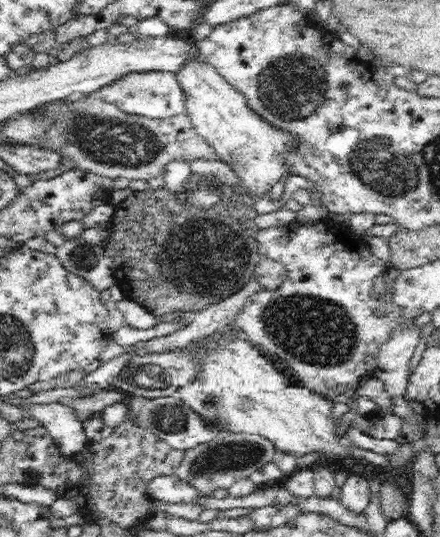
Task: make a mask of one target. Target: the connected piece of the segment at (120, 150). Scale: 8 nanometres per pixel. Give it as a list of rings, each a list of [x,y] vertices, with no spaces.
[[[96,92],[43,104],[33,110],[25,110],[19,117],[23,120],[31,118],[33,122],[47,122],[43,135],[30,139],[29,144],[34,144],[45,153],[56,153],[60,159],[71,159],[75,168],[112,180],[126,177],[129,180],[136,178],[148,181],[151,177],[159,176],[161,166],[171,160],[192,162],[195,158],[217,159],[214,149],[202,137],[197,136],[185,113],[175,115],[169,121],[130,115],[116,105],[103,101]]]

